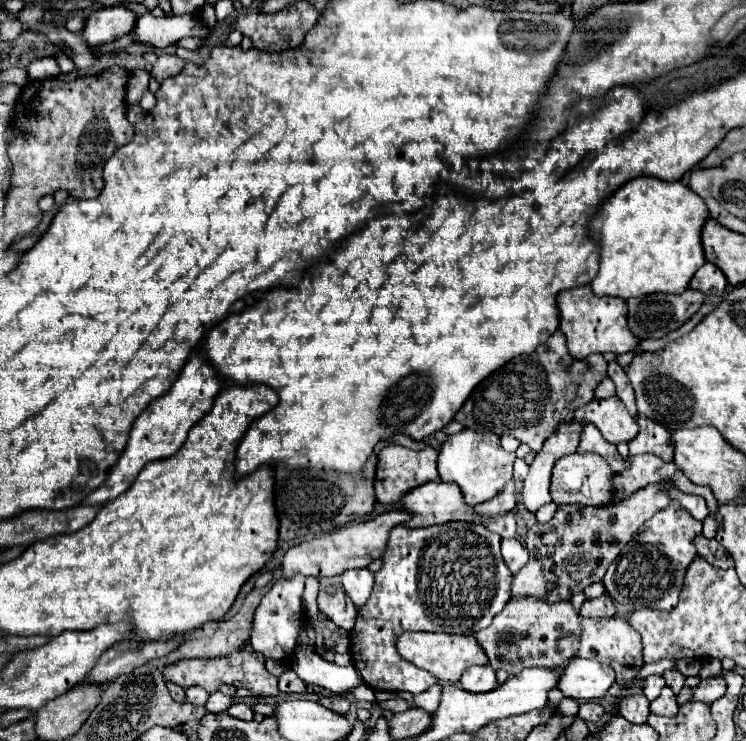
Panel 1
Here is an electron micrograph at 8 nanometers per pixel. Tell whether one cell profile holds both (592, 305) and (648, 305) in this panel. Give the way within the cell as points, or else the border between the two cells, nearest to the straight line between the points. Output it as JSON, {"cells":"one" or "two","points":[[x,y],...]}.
{"cells":"two","points":[[627,301],[628,325],[630,331],[633,332],[633,334],[637,336],[637,338],[640,338],[642,340]]}

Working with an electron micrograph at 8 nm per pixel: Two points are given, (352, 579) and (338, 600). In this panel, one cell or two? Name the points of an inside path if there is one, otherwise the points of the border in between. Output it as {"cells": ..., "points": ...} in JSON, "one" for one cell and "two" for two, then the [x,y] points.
{"cells":"two","points":[[340,576],[345,592],[349,595],[349,598],[353,601],[353,604],[358,609]]}

